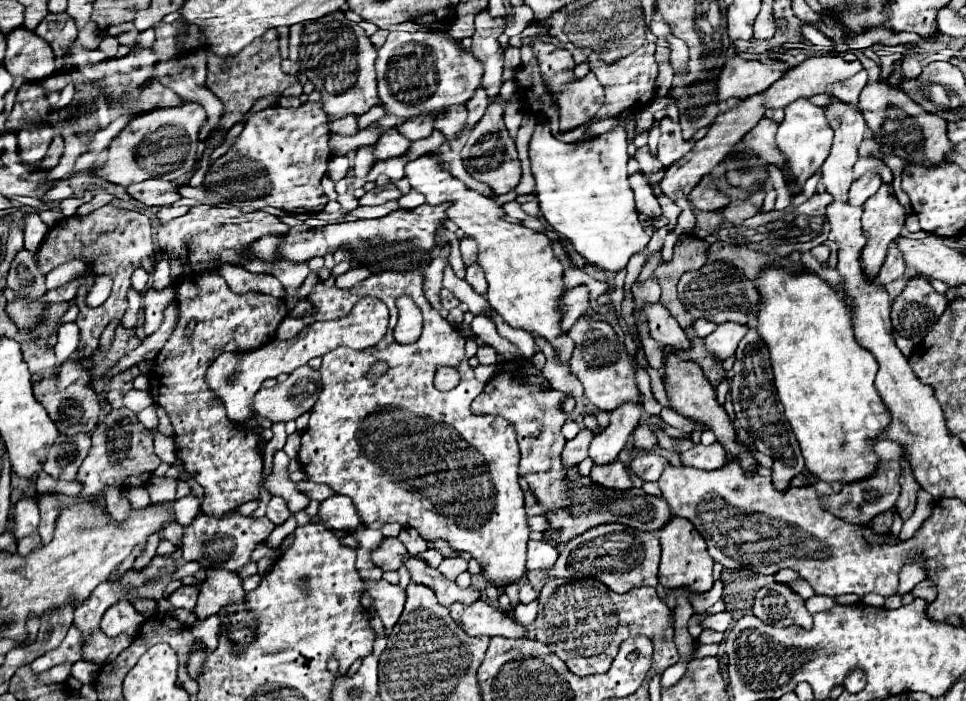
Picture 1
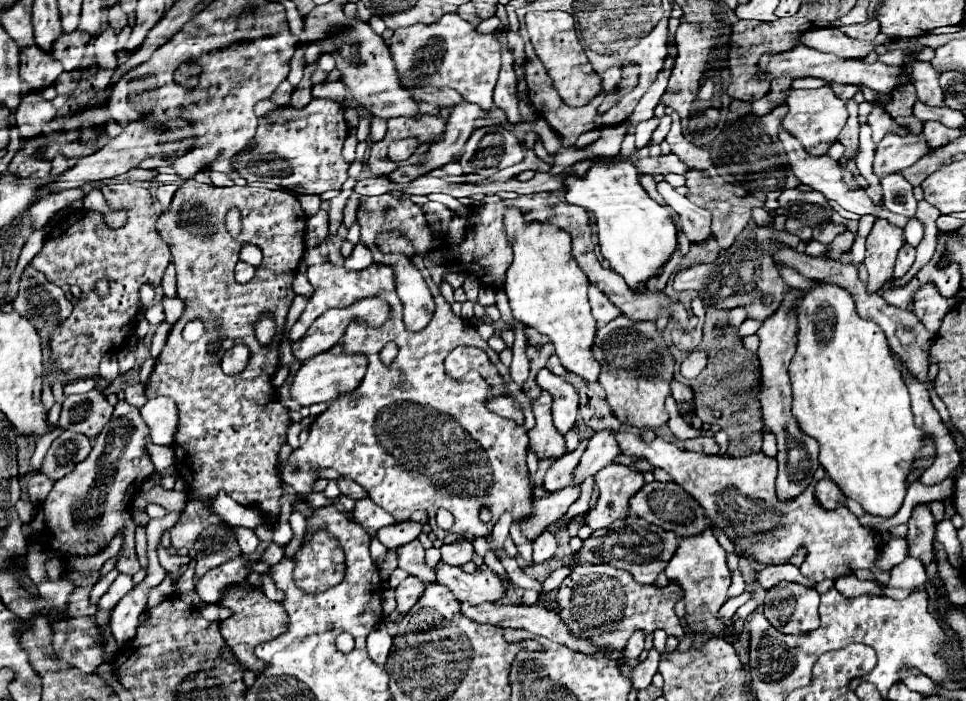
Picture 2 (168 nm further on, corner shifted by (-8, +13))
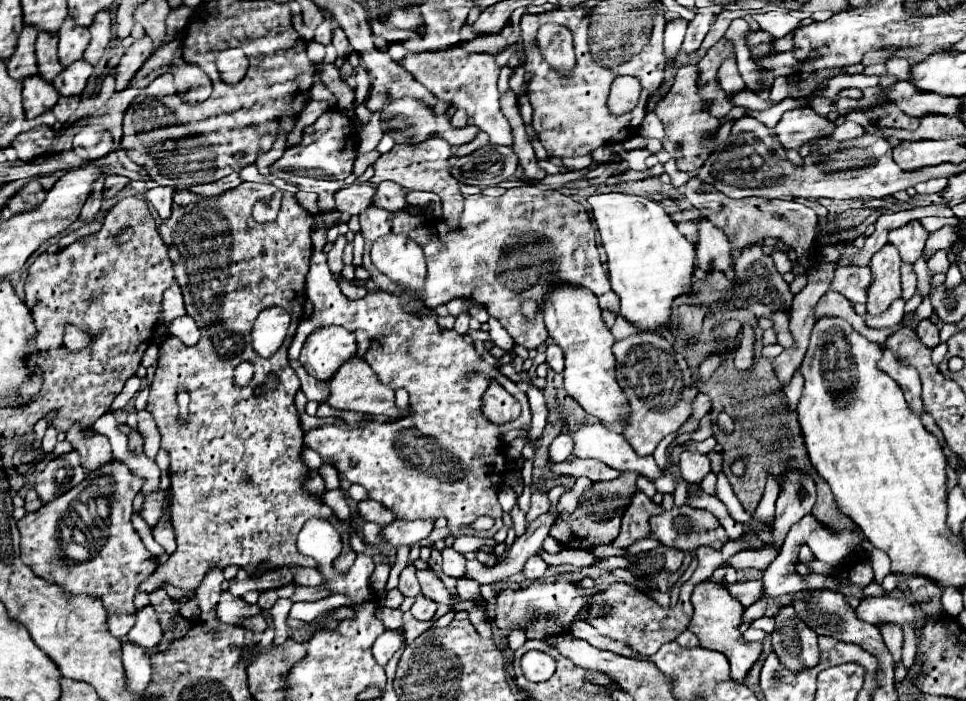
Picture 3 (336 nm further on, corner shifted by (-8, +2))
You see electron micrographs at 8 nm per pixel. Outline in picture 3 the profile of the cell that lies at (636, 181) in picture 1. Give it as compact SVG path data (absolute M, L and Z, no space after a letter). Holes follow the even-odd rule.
M709 220L697 222L699 244L697 244L697 266L705 272L727 272L733 268L731 248L725 232L715 228Z

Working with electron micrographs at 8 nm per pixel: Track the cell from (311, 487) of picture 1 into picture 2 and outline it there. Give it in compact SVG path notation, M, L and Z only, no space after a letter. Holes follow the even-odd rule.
M345 477L337 479L337 485L339 485L341 493L347 495L347 497L351 497L351 499L359 499L359 497L365 497L365 495L367 495L367 493L361 489L361 485L357 485L355 481L349 481L349 479L345 479Z

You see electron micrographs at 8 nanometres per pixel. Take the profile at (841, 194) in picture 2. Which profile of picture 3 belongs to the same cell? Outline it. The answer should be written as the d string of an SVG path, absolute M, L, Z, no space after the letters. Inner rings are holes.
M913 220L909 224L905 224L903 228L891 230L889 244L893 244L899 250L903 262L913 264L923 254L927 236L929 236L927 230L919 224L918 220Z

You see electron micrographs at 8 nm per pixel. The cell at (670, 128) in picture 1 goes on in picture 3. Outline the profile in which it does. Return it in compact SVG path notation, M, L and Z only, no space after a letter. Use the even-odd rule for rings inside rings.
M691 178L683 186L683 196L693 202L705 215L705 218L711 220L717 228L721 228L733 246L733 252L739 254L745 246L755 244L763 236L773 236L777 240L783 240L789 248L793 248L801 260L801 264L811 266L813 264L813 240L815 240L815 228L817 228L817 214L799 202L784 199L767 200L763 198L747 197L742 199L733 199L721 192L707 190L707 192L697 192L703 184Z

